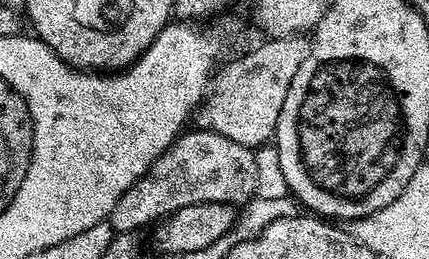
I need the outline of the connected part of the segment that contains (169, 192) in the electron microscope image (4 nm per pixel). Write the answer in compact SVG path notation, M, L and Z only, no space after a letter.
M188 129L179 135L168 150L162 154L129 189L113 208L109 219L115 234L130 234L142 231L142 226L150 227L177 212L181 208L189 208L193 204L217 204L225 202L228 206L242 207L260 193L259 162L255 159L256 151L245 144L237 144L237 140L229 140L229 136L221 136L212 130Z

